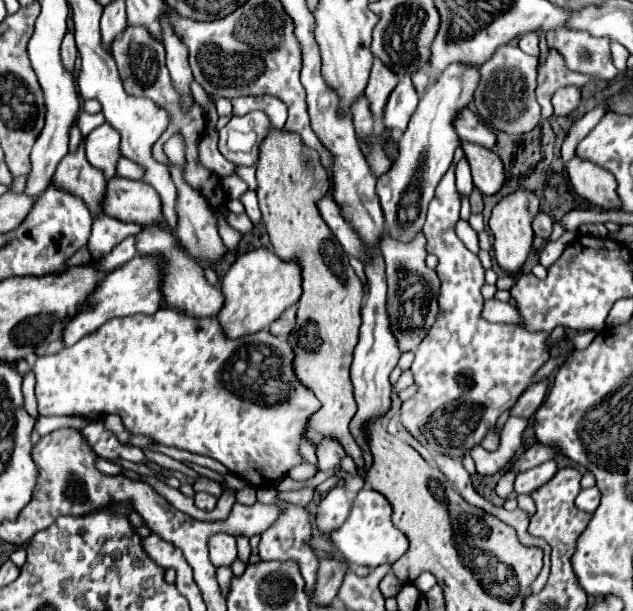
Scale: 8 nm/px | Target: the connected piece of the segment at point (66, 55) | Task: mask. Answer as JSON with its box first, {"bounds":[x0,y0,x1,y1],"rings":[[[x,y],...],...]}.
{"bounds":[61,32,77,72],"rings":[[[67,32],[61,44],[61,60],[63,60],[63,68],[67,72],[73,72],[73,64],[77,58],[77,46],[75,46],[75,36],[73,32]]]}

